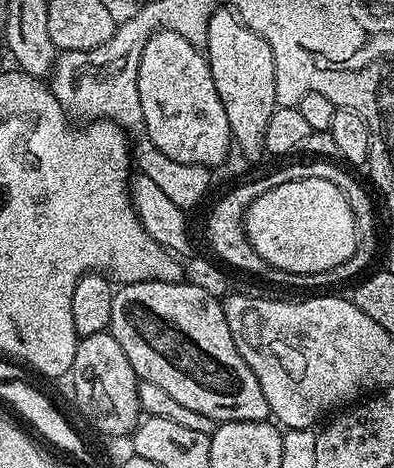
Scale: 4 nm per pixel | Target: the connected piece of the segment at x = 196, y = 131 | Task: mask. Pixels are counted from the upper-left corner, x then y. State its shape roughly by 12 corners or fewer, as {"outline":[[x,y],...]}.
{"outline":[[158,30],[139,60],[144,137],[216,168],[234,145],[208,57]]}

